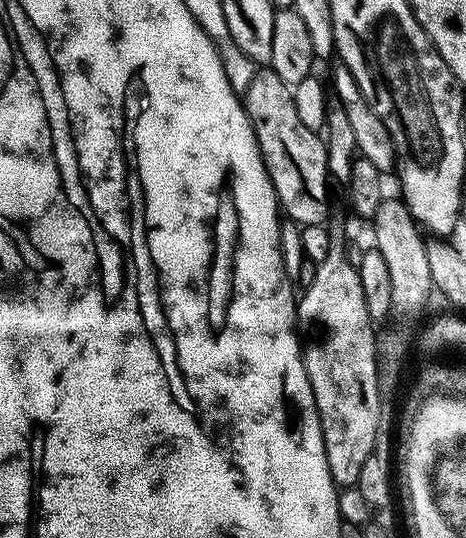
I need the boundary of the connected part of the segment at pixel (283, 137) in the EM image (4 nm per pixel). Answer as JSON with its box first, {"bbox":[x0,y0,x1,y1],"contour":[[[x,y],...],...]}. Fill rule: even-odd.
{"bbox":[243,69,331,225],"contour":[[[261,69],[243,93],[243,102],[280,210],[298,225],[324,224],[329,215],[329,191],[325,186],[331,183],[326,140],[303,125],[295,110],[292,86],[284,83],[272,69]]]}

